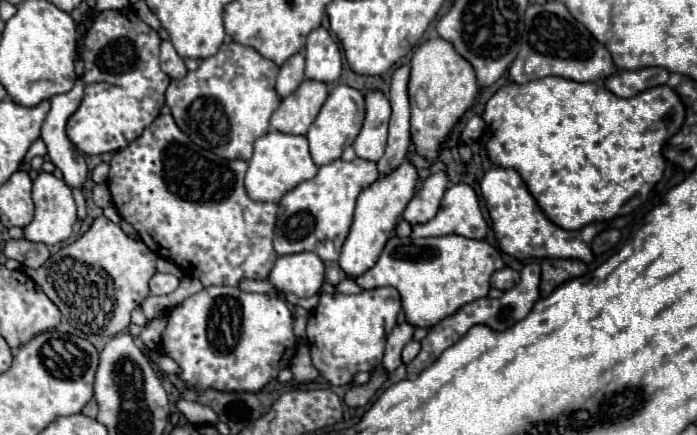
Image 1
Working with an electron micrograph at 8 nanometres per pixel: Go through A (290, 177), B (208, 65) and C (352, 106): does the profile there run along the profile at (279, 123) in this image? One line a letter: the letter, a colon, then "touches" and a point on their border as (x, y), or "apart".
A: touches (285, 132)
B: touches (273, 112)
C: touches (319, 111)

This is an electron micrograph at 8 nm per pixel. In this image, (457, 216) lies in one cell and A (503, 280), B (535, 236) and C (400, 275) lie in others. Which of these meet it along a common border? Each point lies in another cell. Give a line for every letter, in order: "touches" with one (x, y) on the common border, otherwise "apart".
A: apart
B: touches (481, 198)
C: touches (447, 234)

